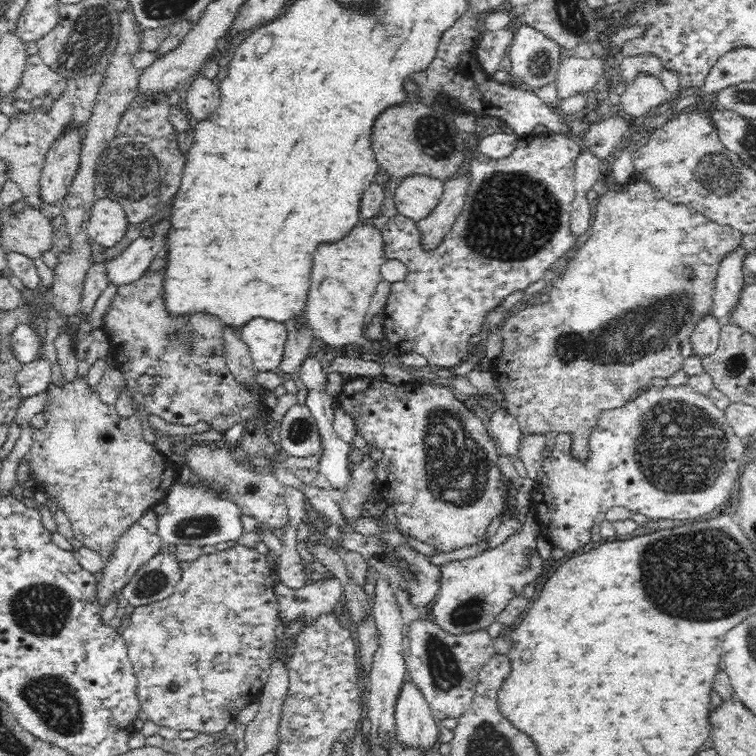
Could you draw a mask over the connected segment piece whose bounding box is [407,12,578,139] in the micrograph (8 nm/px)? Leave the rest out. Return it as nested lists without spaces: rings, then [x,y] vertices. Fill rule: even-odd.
[[[464,13],[458,15],[448,28],[439,36],[435,55],[424,70],[413,71],[407,75],[407,81],[416,86],[411,97],[426,106],[435,107],[447,115],[470,114],[476,118],[496,118],[506,123],[516,134],[533,132],[536,126],[544,126],[547,132],[554,132],[578,139],[569,121],[556,109],[542,103],[533,91],[524,91],[512,84],[498,82],[492,78],[478,59],[478,42],[484,32],[483,16]]]

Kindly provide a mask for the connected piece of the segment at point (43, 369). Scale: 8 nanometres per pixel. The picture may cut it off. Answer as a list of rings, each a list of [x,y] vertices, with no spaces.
[[[37,358],[28,364],[21,365],[19,371],[14,374],[14,381],[21,400],[45,392],[46,387],[51,383],[50,378],[51,367],[47,359]]]

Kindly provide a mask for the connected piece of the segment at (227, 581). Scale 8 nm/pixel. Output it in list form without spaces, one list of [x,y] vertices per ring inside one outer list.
[[[236,545],[228,550],[218,550],[217,552],[214,552],[214,554],[203,555],[201,558],[198,558],[198,560],[181,562],[180,567],[182,567],[182,578],[180,579],[180,582],[176,584],[175,591],[169,597],[163,598],[158,602],[153,602],[149,605],[131,607],[131,622],[130,624],[128,624],[128,626],[124,626],[124,628],[121,628],[122,635],[124,635],[124,638],[126,639],[128,658],[132,663],[134,671],[136,671],[136,674],[138,675],[138,681],[140,681],[139,700],[141,702],[141,709],[146,712],[146,714],[148,714],[149,719],[152,720],[152,722],[154,722],[155,724],[157,724],[159,727],[162,726],[162,728],[172,728],[172,730],[193,730],[194,732],[198,733],[214,734],[221,730],[224,730],[225,726],[230,721],[234,720],[238,716],[238,713],[241,710],[244,710],[244,708],[248,706],[248,704],[252,704],[252,702],[257,701],[257,697],[261,694],[261,690],[266,682],[266,679],[268,678],[268,675],[270,674],[270,658],[272,658],[272,654],[276,652],[276,642],[278,642],[278,632],[276,632],[276,628],[280,626],[280,619],[278,619],[278,616],[280,616],[280,609],[277,601],[277,594],[274,592],[273,589],[274,580],[272,579],[272,571],[271,568],[268,566],[268,560],[266,560],[266,557],[260,555],[254,549],[242,547],[240,545]]]

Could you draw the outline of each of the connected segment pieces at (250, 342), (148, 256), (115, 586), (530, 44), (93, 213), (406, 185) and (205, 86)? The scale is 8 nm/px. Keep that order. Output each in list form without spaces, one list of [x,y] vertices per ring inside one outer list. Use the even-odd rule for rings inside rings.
[[[256,318],[250,320],[238,335],[260,372],[280,372],[288,336],[284,322]]]
[[[167,220],[155,224],[154,238],[138,237],[121,254],[103,262],[109,285],[126,286],[134,284],[146,273],[150,262],[163,249]]]
[[[154,506],[145,510],[132,525],[127,526],[126,530],[118,537],[117,550],[113,558],[105,564],[103,572],[100,574],[100,584],[98,584],[98,595],[102,598],[102,604],[110,602],[110,598],[120,592],[121,586],[130,580],[137,568],[144,562],[148,562],[152,556],[165,549],[161,534],[158,533],[159,515]]]
[[[523,25],[517,30],[508,51],[513,75],[530,90],[540,90],[554,83],[564,56],[555,42],[529,25]]]
[[[98,198],[92,203],[86,221],[88,236],[104,247],[114,246],[127,231],[127,219],[121,205],[109,198]]]
[[[411,174],[400,179],[394,196],[399,215],[415,222],[427,218],[440,202],[445,182],[427,174]]]
[[[198,72],[188,86],[186,103],[197,120],[205,119],[219,105],[219,88],[210,78]]]

